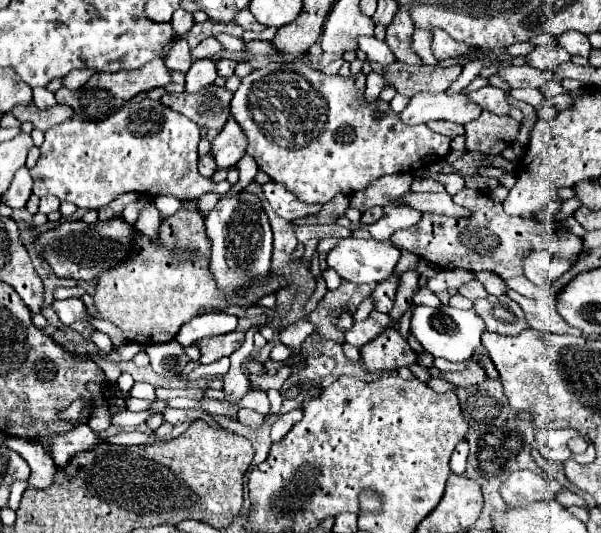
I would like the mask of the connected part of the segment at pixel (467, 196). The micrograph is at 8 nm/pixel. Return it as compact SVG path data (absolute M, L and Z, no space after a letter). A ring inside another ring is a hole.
M462 188L454 194L456 204L464 204L474 214L470 218L448 218L438 214L424 214L422 220L410 228L396 230L390 236L390 242L398 250L408 250L440 268L464 268L470 272L496 272L500 278L512 278L522 274L524 260L538 250L548 250L554 256L572 258L574 254L582 254L582 238L574 236L560 224L560 244L554 234L554 222L526 222L520 216L508 216L500 202L494 202L486 192Z

